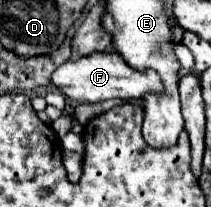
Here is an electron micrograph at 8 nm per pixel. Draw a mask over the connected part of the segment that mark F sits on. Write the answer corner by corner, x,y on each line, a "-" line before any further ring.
94,52
90,56
68,60
52,74
52,84
62,90
64,96
82,104
94,104
108,98
140,100
144,98
144,94
164,94
164,84
156,70
134,70
118,52

